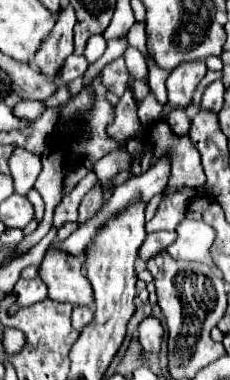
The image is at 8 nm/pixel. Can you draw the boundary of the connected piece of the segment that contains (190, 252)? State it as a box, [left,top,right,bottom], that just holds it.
[166,219,214,261]

